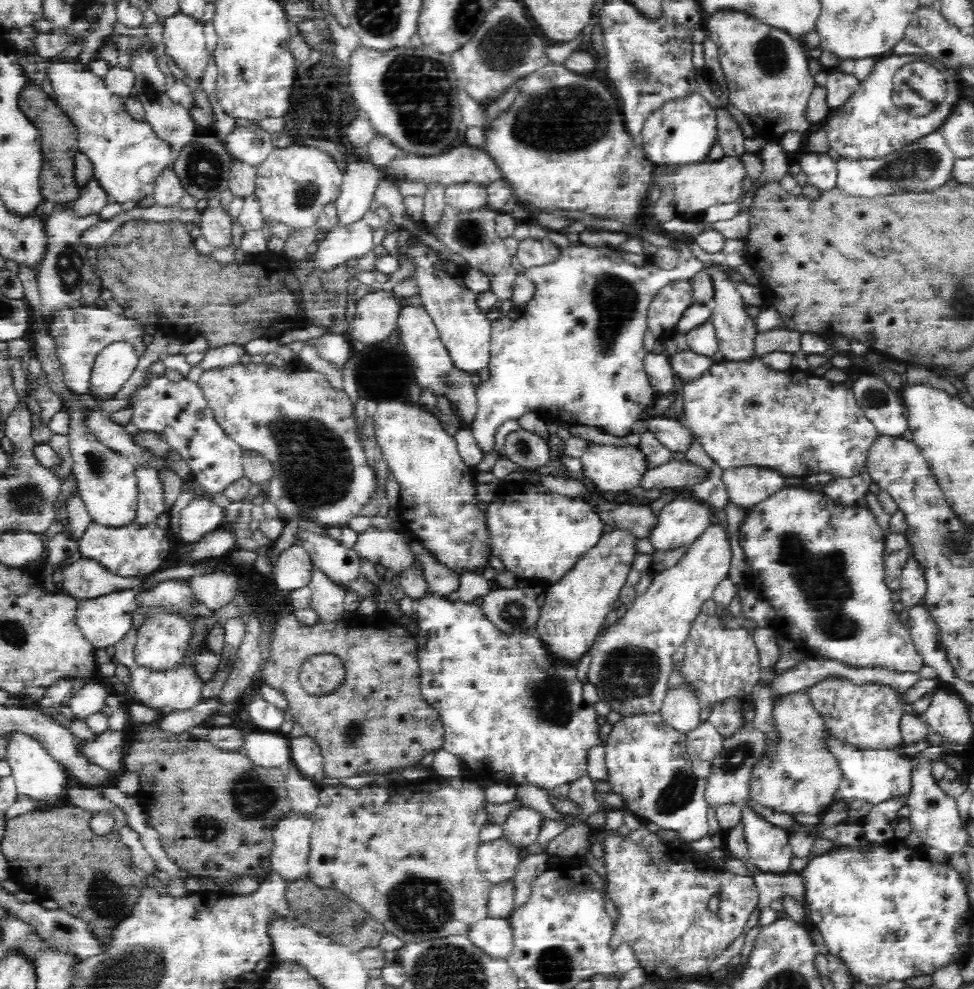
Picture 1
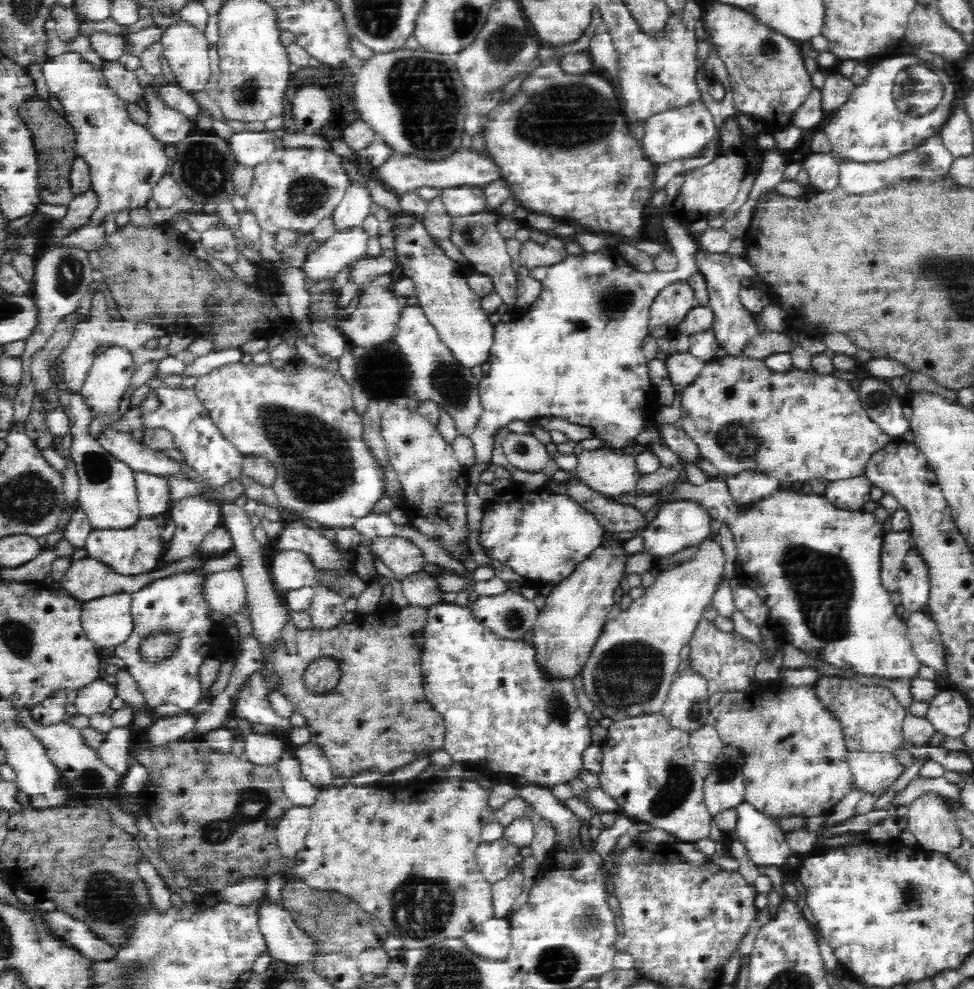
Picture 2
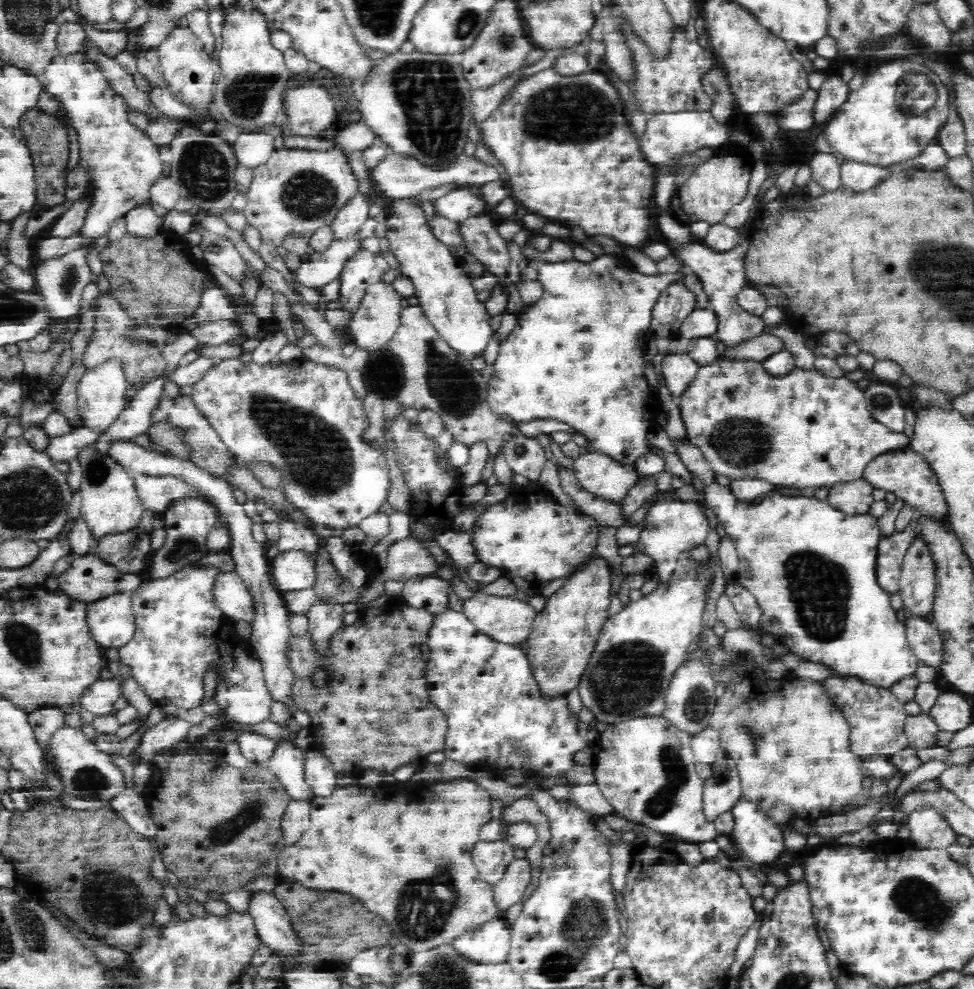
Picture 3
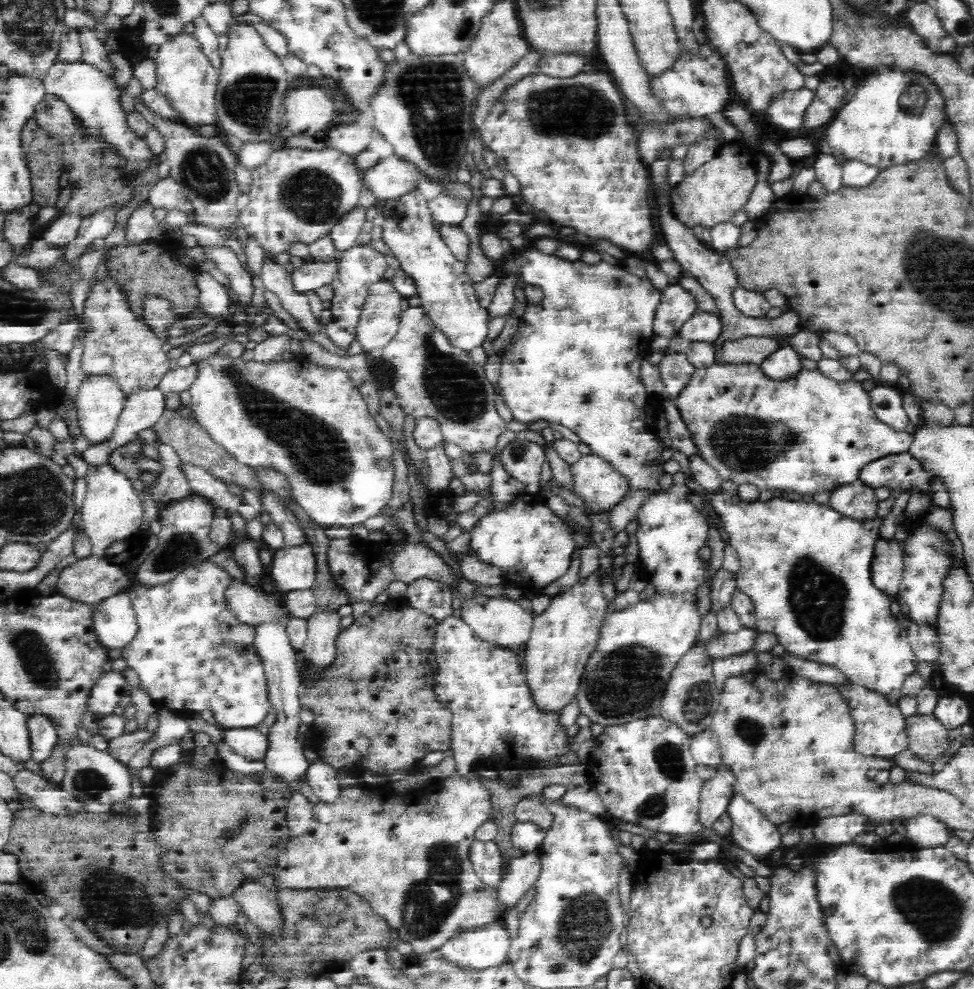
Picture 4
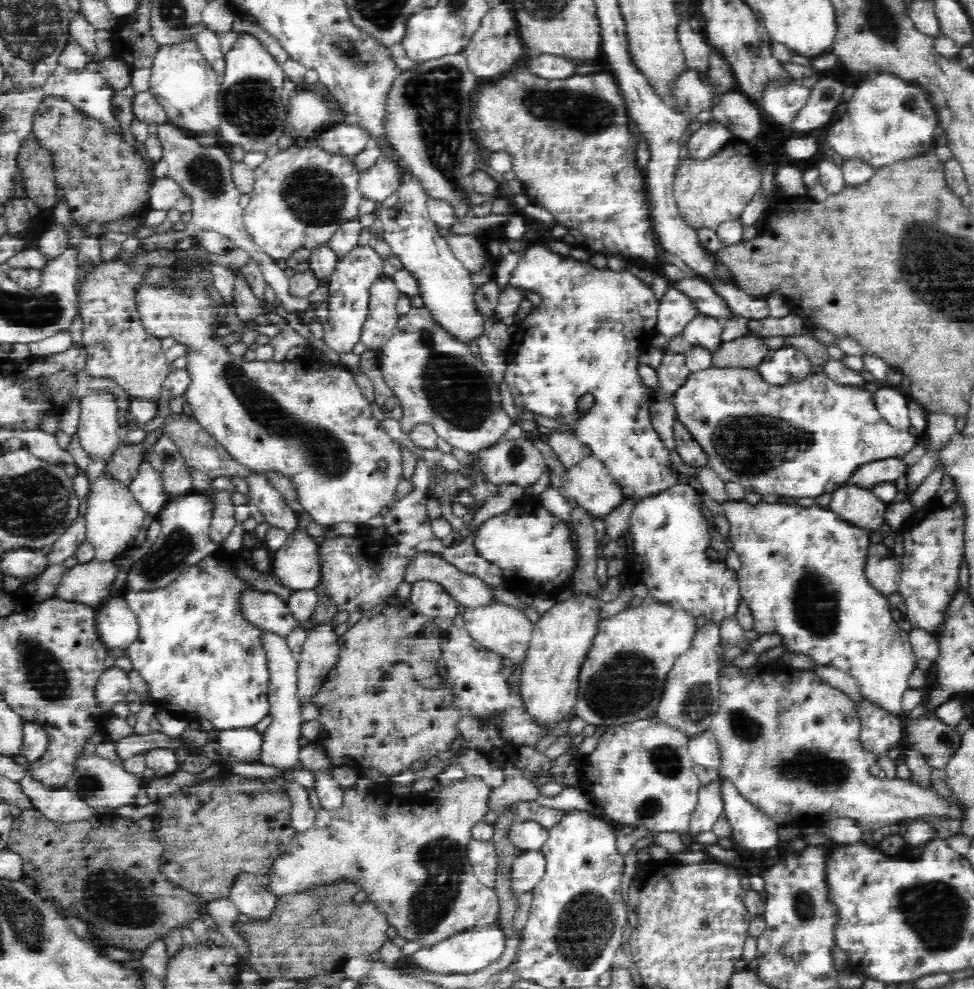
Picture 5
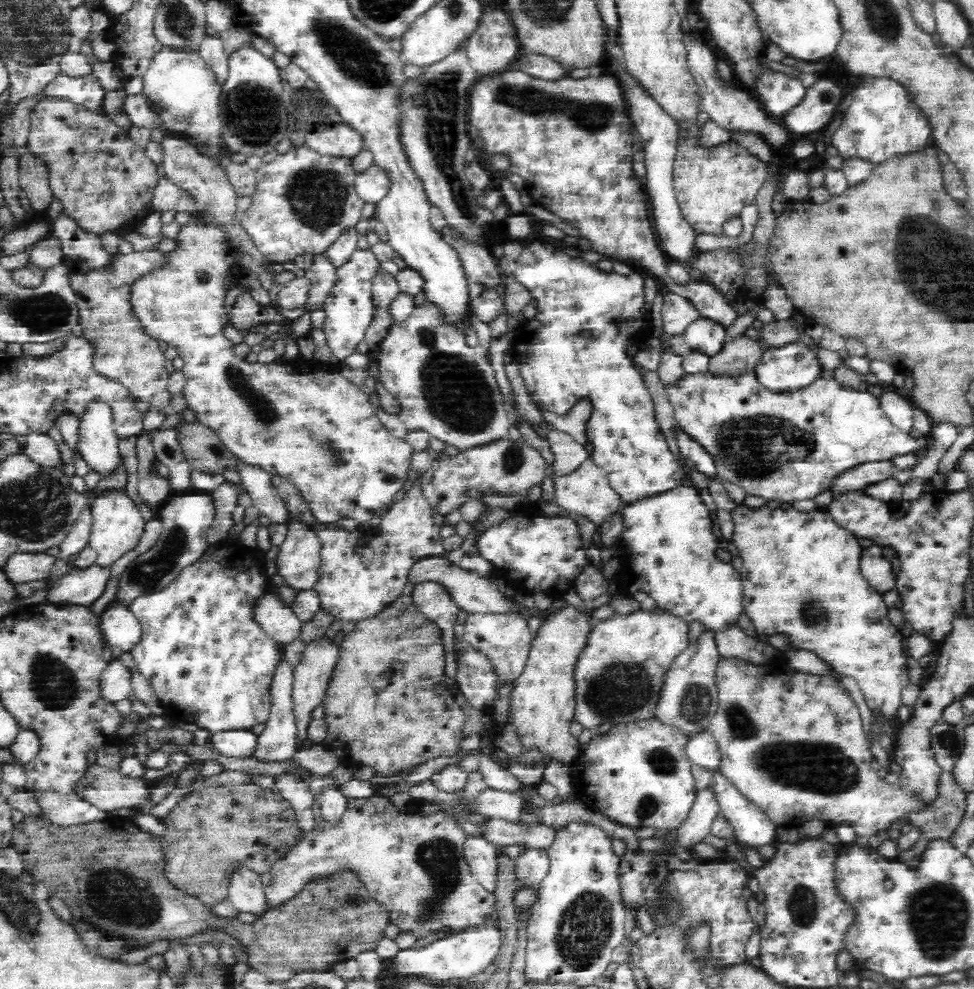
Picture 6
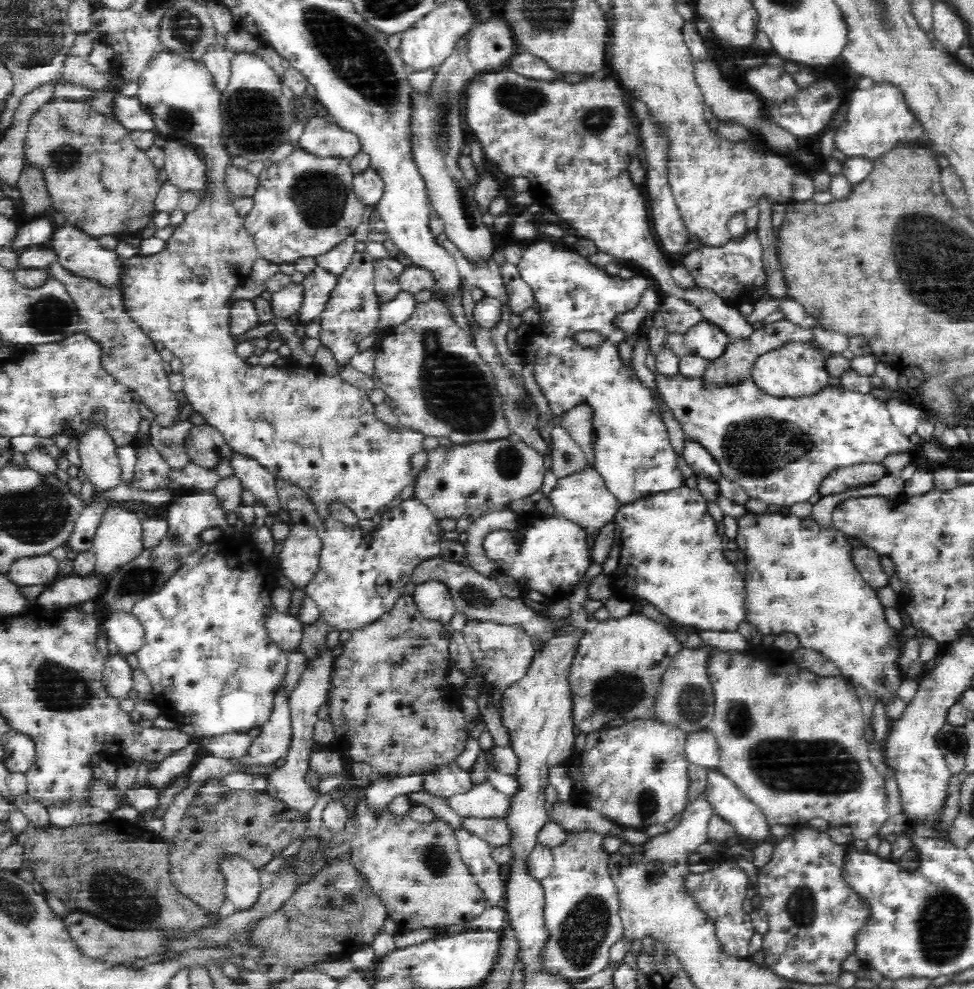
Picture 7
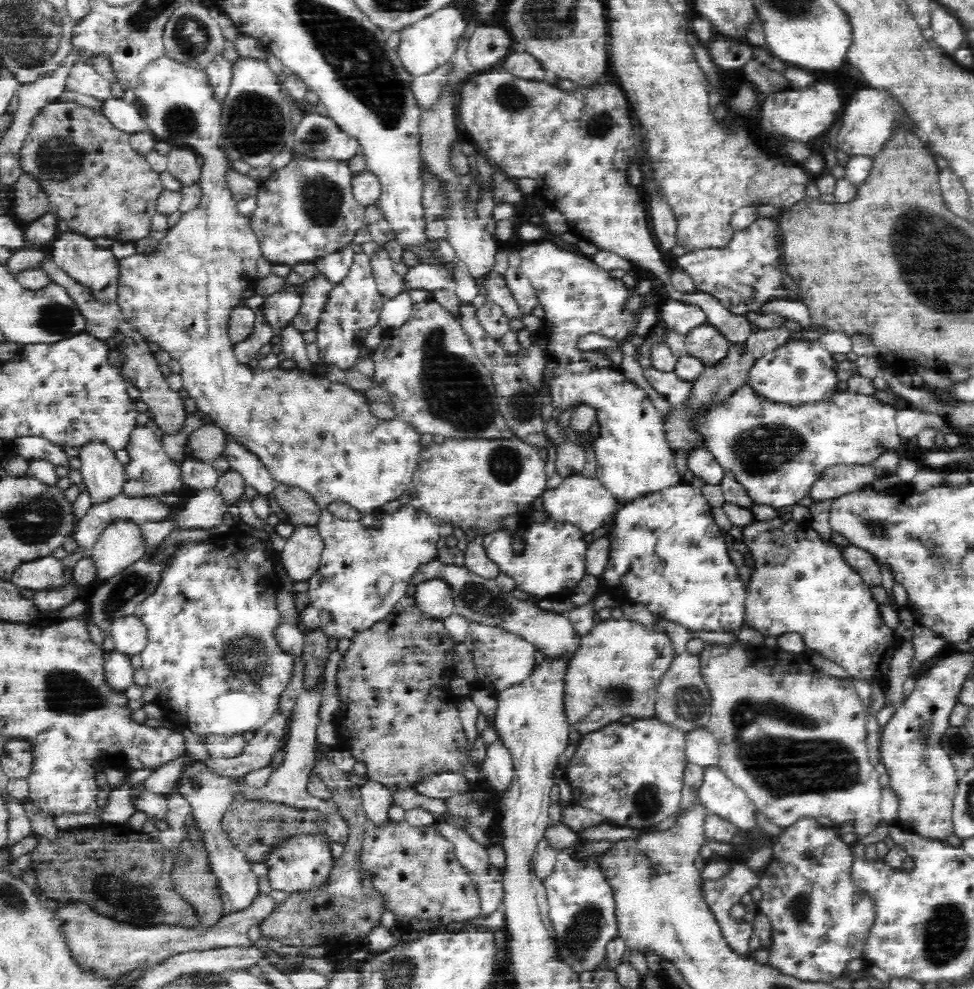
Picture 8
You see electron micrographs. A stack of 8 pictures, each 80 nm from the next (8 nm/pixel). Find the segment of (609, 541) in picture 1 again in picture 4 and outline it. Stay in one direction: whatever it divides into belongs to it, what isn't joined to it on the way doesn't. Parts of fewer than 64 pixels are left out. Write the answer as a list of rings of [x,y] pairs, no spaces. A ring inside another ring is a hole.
[[[598,568],[578,579],[576,584],[570,586],[568,590],[554,595],[550,600],[550,606],[542,614],[535,615],[530,638],[525,642],[523,659],[525,660],[526,676],[536,705],[544,711],[553,711],[554,709],[560,711],[576,696],[586,664],[597,646],[599,630],[608,615],[606,612],[608,603],[602,593],[602,578],[600,578],[600,568]]]

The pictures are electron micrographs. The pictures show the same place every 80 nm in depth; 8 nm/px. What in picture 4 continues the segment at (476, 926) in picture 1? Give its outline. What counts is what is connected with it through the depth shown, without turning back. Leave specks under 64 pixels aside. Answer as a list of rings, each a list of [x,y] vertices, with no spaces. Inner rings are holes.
[[[496,920],[477,929],[462,931],[442,944],[438,951],[461,967],[483,969],[506,963],[510,945],[506,926],[502,920]]]

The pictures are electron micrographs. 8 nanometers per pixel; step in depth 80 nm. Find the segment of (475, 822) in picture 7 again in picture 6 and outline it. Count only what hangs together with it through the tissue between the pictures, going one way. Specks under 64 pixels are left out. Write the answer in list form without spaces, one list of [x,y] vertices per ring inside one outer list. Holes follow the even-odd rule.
[[[491,818],[480,823],[482,833],[488,841],[497,847],[517,844],[522,850],[545,849],[554,838],[555,829],[545,824],[526,823],[520,820],[517,823],[508,822],[502,818]]]

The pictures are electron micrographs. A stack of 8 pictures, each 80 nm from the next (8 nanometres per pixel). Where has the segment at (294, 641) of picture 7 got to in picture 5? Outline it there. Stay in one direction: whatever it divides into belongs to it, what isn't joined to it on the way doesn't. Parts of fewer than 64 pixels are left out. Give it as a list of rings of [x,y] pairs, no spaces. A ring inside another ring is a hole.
[[[248,586],[237,594],[236,602],[238,605],[238,612],[242,615],[242,618],[246,622],[257,626],[260,630],[268,629],[286,637],[289,630],[299,622],[294,618],[290,610],[288,610],[287,604],[280,600],[275,593],[263,593],[262,591]]]

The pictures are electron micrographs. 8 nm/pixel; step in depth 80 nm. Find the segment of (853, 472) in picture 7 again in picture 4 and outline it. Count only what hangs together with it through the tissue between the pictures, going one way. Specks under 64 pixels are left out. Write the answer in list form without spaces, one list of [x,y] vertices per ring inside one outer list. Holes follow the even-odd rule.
[[[909,450],[899,452],[866,464],[859,479],[873,489],[884,487],[914,496],[934,496],[938,486],[934,485],[935,474],[928,472],[923,463]]]

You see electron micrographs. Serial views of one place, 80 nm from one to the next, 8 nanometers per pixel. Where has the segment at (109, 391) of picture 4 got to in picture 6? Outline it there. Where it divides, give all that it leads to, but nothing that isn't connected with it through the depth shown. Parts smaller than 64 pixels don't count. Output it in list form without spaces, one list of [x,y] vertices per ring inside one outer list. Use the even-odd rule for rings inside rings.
[[[89,401],[79,416],[77,448],[88,468],[100,471],[100,478],[116,468],[118,442],[111,407],[103,401]]]

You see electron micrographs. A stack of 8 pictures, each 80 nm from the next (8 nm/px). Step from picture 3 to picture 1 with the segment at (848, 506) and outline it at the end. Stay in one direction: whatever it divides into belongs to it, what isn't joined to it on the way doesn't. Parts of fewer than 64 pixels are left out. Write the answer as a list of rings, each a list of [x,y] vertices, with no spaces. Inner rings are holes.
[[[862,467],[856,476],[833,478],[824,484],[823,493],[838,504],[854,505],[869,492],[873,480],[866,467]]]

